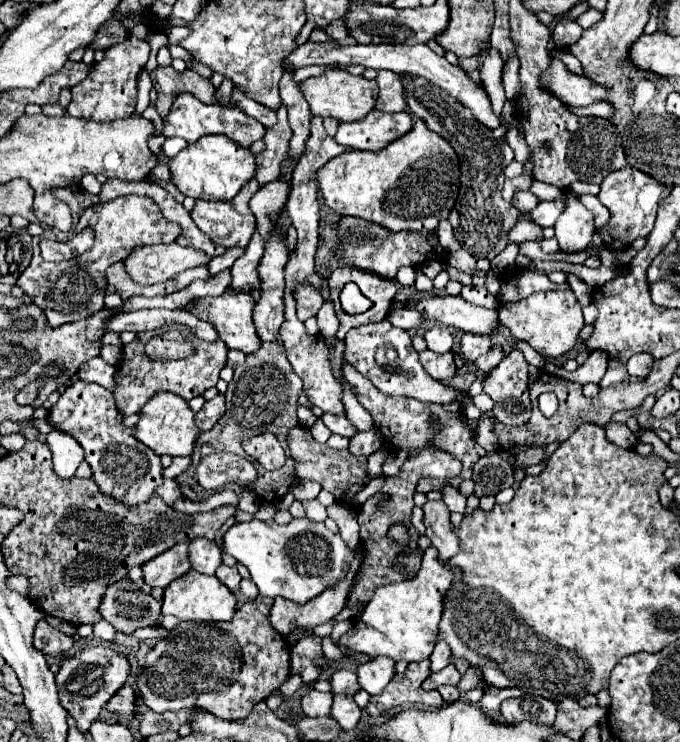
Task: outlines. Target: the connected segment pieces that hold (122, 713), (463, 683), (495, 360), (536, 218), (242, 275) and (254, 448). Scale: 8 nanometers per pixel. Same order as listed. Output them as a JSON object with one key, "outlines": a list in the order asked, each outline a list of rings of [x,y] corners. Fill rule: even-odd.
{"outlines":[[[[125,684],[121,690],[117,690],[113,696],[111,696],[111,700],[107,702],[107,706],[105,706],[105,710],[107,712],[111,712],[111,714],[117,714],[123,722],[131,722],[133,718],[135,718],[135,702],[137,702],[137,690],[133,688],[133,686],[129,686],[129,684]]],[[[469,666],[467,672],[461,676],[457,688],[461,692],[467,692],[467,690],[473,690],[473,688],[483,688],[485,682],[483,682],[483,674],[481,674],[481,668],[479,666]]],[[[493,348],[489,354],[477,358],[477,360],[475,360],[475,366],[477,366],[483,374],[489,374],[489,372],[503,360],[503,356],[505,356],[505,354],[503,354],[501,348]]],[[[553,200],[553,202],[539,202],[539,206],[535,210],[531,210],[531,220],[543,228],[553,226],[557,216],[561,214],[561,200]]],[[[259,232],[253,234],[253,240],[249,242],[249,246],[245,248],[243,256],[235,260],[233,268],[231,268],[231,284],[229,290],[239,290],[243,286],[251,286],[255,292],[259,292],[259,276],[257,276],[257,262],[263,256],[263,238],[259,236]]],[[[266,432],[242,442],[245,452],[253,457],[268,471],[283,468],[287,454],[281,448],[279,440],[272,433]]]]}

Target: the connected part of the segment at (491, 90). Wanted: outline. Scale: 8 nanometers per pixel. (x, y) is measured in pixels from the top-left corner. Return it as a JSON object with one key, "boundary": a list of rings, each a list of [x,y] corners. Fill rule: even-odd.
{"boundary":[[[489,50],[485,54],[485,64],[480,69],[481,82],[485,86],[487,94],[489,94],[493,111],[501,122],[504,122],[502,109],[507,101],[501,80],[503,65],[499,52],[497,50]]]}

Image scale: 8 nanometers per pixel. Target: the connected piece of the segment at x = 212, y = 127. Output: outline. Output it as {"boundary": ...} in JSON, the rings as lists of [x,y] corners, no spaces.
{"boundary":[[[181,94],[175,98],[173,102],[173,108],[165,120],[165,126],[163,126],[163,136],[179,136],[179,138],[185,138],[187,142],[197,142],[201,136],[207,136],[207,134],[225,134],[233,140],[237,140],[241,146],[249,148],[255,140],[263,138],[267,132],[267,128],[245,116],[239,108],[225,108],[221,104],[203,104],[201,100],[197,100],[195,96],[191,94]]]}

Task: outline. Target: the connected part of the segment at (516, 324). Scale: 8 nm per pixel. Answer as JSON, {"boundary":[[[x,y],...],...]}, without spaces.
{"boundary":[[[551,290],[539,292],[519,302],[505,302],[499,306],[499,322],[511,330],[519,340],[529,342],[543,358],[559,358],[575,348],[579,332],[583,328],[583,312],[571,290]]]}

